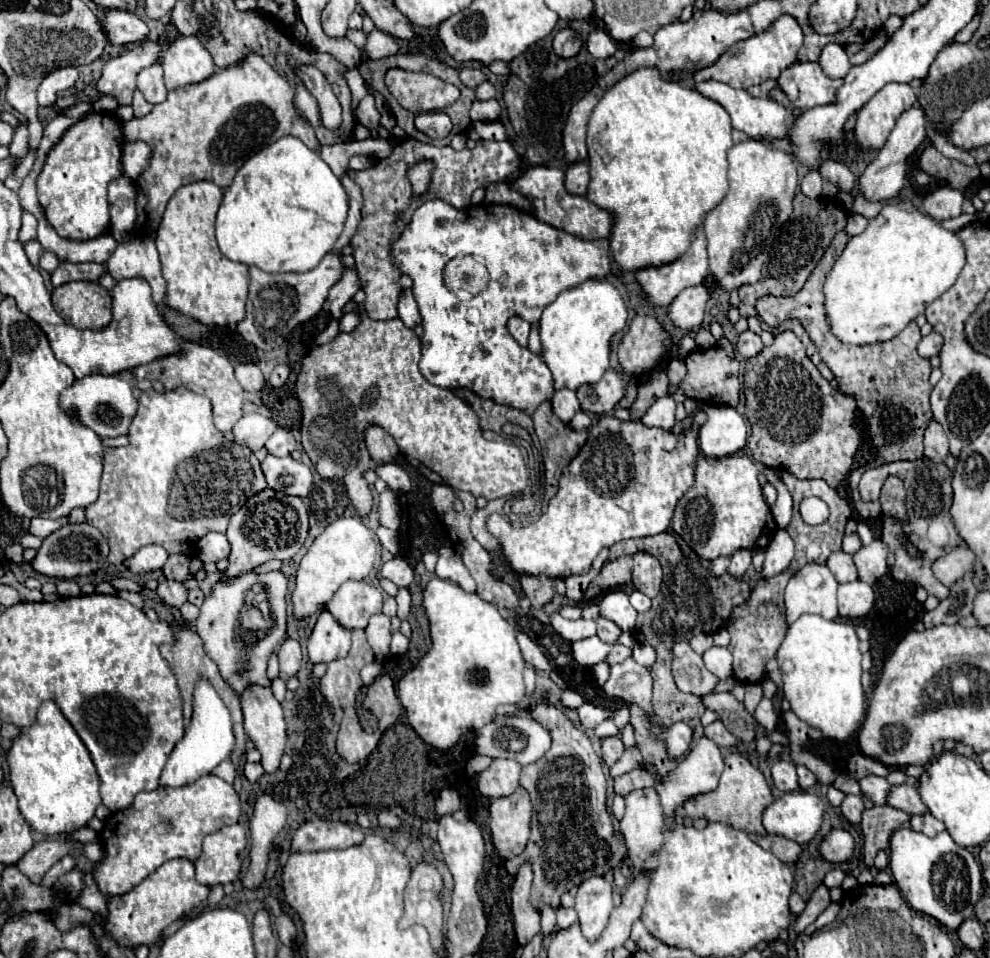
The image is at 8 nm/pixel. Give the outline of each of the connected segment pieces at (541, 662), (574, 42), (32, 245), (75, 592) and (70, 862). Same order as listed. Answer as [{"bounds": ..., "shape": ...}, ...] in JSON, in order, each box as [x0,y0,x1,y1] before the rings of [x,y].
[{"bounds":[517,632,553,672],"shape":[[[523,632],[517,634],[517,642],[519,642],[519,648],[521,648],[521,654],[525,658],[527,664],[531,664],[535,670],[543,670],[543,672],[553,671],[551,663],[548,658],[545,658],[545,654],[539,650],[539,646]]]},{"bounds":[553,28,581,58],"shape":[[[563,28],[557,32],[557,36],[553,40],[553,48],[561,58],[571,58],[581,48],[581,36],[571,28]]]},{"bounds":[25,240,41,268],"shape":[[[29,240],[29,244],[25,244],[25,252],[27,252],[27,258],[29,258],[29,262],[37,268],[39,264],[39,256],[41,256],[41,244],[39,244],[39,240]]]},{"bounds":[57,580,81,598],"shape":[[[59,580],[59,582],[57,582],[57,592],[59,592],[59,596],[63,596],[63,598],[79,596],[79,594],[81,594],[81,586],[79,586],[75,580]]]},{"bounds":[42,855,74,888],"shape":[[[70,855],[64,856],[59,862],[52,866],[42,880],[42,885],[52,888],[54,883],[65,873],[74,868],[74,859]]]}]

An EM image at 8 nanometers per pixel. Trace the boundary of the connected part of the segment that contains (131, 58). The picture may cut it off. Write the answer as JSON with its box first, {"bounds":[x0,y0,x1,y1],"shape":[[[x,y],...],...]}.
{"bounds":[97,40,163,104],"shape":[[[143,40],[137,46],[133,46],[131,50],[127,50],[125,54],[111,58],[105,68],[103,74],[97,82],[97,90],[99,94],[113,94],[119,104],[131,104],[131,96],[135,92],[135,76],[157,62],[159,52],[163,50],[163,46],[159,42],[151,42],[151,40]]]}

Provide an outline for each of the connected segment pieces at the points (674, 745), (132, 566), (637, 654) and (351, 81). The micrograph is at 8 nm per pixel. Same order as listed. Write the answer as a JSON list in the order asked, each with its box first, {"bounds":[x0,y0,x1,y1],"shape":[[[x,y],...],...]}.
[{"bounds":[651,722,691,758],"shape":[[[679,722],[677,728],[665,728],[665,730],[653,726],[651,730],[653,730],[655,736],[663,736],[665,738],[669,756],[677,758],[677,756],[683,756],[689,750],[689,744],[691,744],[691,728],[687,724]]]},{"bounds":[125,544,169,572],"shape":[[[151,544],[151,546],[141,548],[133,558],[129,558],[125,562],[125,566],[131,572],[149,572],[149,570],[163,568],[163,564],[167,562],[167,558],[169,558],[169,552],[165,552],[165,548]]]},{"bounds":[633,644,657,668],"shape":[[[637,644],[637,646],[633,648],[633,658],[635,658],[635,662],[641,664],[641,666],[645,666],[645,668],[649,668],[649,666],[655,662],[655,656],[657,656],[657,652],[655,652],[653,646]]]},{"bounds":[345,66,367,108],"shape":[[[355,66],[355,68],[349,68],[345,74],[345,80],[351,88],[351,94],[353,94],[353,108],[357,106],[357,102],[367,94],[367,86],[365,86],[365,78],[361,76],[361,70]]]}]

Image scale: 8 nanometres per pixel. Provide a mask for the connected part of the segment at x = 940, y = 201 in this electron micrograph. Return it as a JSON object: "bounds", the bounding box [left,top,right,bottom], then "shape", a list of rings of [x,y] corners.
{"bounds":[923,186,963,220],"shape":[[[943,186],[925,196],[923,210],[935,220],[947,220],[961,216],[961,204],[963,204],[963,194],[959,190],[949,190]]]}

